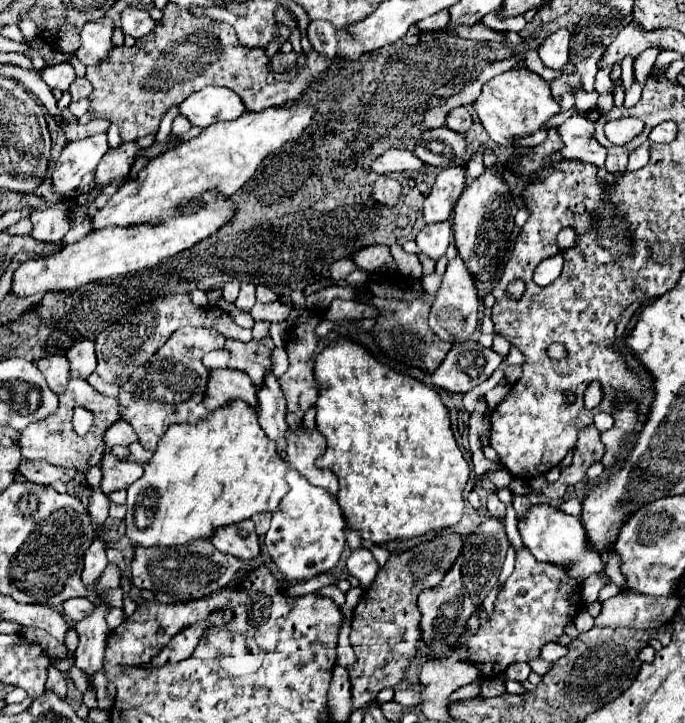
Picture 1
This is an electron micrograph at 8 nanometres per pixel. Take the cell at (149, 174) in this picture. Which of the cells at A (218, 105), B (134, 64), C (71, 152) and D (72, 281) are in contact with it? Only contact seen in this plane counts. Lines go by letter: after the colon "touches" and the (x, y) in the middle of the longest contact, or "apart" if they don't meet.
A: touches (225, 120)
B: touches (268, 108)
C: apart
D: touches (169, 218)

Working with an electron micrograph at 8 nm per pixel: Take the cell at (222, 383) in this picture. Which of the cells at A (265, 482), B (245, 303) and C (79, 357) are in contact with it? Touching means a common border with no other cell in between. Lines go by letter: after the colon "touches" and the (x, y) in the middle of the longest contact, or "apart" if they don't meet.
A: touches (233, 402)
B: apart
C: apart

